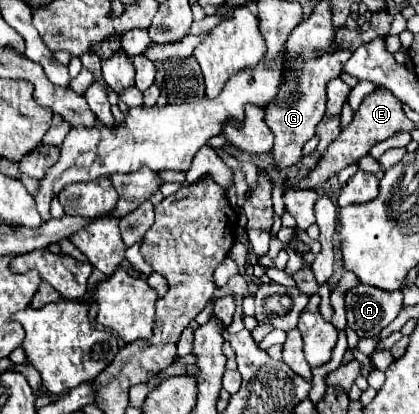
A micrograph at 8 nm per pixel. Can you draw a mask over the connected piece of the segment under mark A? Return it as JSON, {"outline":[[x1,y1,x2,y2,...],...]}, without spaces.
{"outline":[[371,285,353,287,345,293,347,303,347,325,359,337,375,337,379,335,401,311,403,293,383,291]]}

